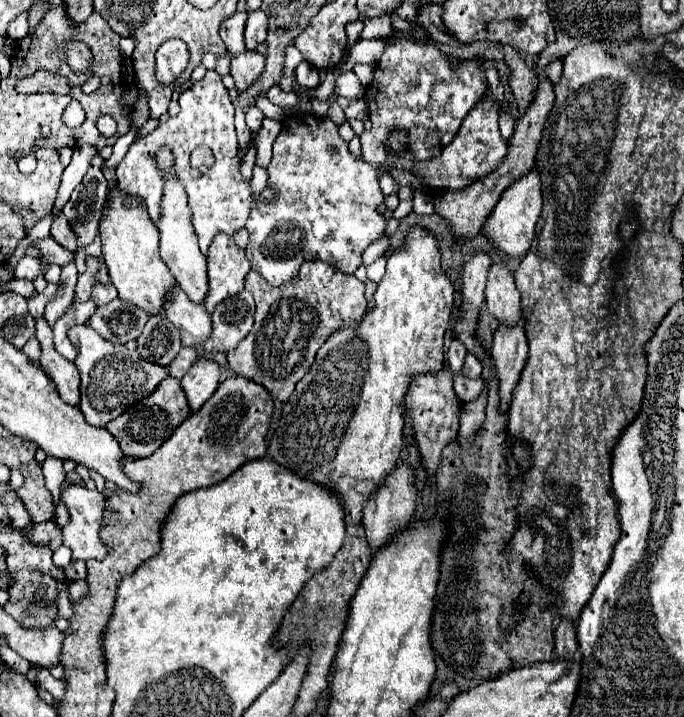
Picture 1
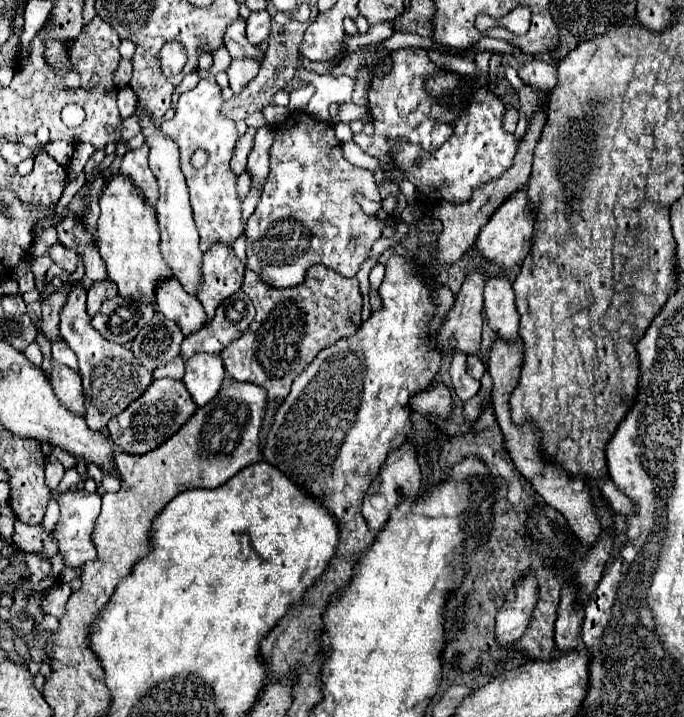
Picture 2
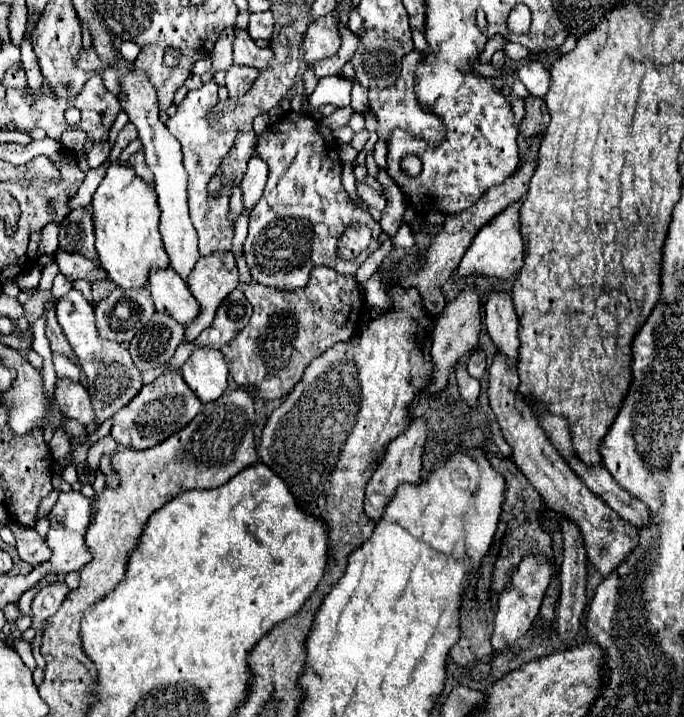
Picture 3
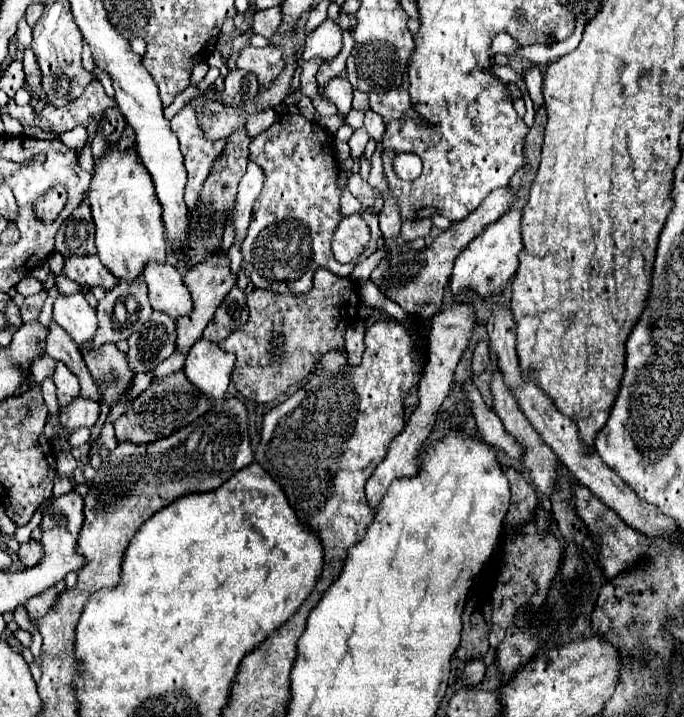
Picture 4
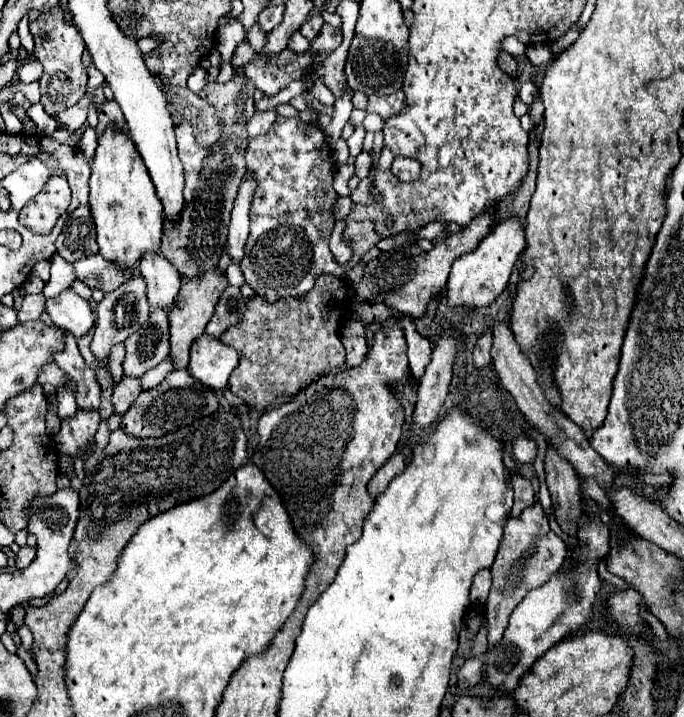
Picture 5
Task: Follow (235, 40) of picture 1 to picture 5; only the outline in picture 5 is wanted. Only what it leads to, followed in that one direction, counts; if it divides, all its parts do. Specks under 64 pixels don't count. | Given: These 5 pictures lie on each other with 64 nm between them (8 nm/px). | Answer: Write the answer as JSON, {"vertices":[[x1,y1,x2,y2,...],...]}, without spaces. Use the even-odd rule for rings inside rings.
{"vertices":[[288,48,276,56,266,56,258,52,240,68,240,72,248,76,256,84,256,88,264,92,264,96,274,96,294,78,300,78,312,60,314,56,308,56,308,52,298,56]]}

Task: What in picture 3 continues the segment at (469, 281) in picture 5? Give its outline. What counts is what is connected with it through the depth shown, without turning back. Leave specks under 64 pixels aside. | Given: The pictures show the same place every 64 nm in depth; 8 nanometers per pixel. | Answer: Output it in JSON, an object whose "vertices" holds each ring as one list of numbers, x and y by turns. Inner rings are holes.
{"vertices":[[514,202,508,208,504,208,500,214,496,214,472,240,468,252,460,260,458,266,458,276,470,276,470,274,486,274,486,276,498,276,498,278,508,278,514,272,522,268,524,260,524,240,520,232,520,204]]}

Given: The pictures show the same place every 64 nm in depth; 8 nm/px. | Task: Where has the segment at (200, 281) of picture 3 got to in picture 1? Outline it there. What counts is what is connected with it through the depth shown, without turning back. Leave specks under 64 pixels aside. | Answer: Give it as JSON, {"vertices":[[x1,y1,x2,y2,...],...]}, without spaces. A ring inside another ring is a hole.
{"vertices":[[218,234,208,250,208,280,210,290,206,296,206,310,244,290,244,276,250,272,250,260,246,252,238,248,230,234]]}

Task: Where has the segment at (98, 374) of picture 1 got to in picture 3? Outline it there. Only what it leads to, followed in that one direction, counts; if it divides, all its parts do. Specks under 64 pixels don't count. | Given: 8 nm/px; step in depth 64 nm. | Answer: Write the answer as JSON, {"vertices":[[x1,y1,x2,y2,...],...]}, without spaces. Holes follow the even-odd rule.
{"vertices":[[70,290,66,296,62,296,56,304,56,316,58,324,64,330,64,336,72,350,78,356,78,364,82,366,86,378,88,378,88,394,92,400,92,408,96,412,94,422,88,426,88,430,94,434,102,422,106,422,110,416,114,416,120,408,124,408,140,390,142,390,142,374,132,364,130,352,122,348,118,342,106,342,98,336,94,326,94,308,92,304,82,296,78,290]]}

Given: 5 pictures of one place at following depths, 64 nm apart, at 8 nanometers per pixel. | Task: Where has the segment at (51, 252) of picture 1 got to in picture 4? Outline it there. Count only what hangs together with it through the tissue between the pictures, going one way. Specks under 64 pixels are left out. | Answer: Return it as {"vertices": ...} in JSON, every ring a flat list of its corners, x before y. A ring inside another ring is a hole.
{"vertices":[[70,256,64,258,64,270,62,274,78,284,88,284,88,286,104,286,104,288,114,288,116,280,108,276,108,270,104,264,100,264,98,256]]}

